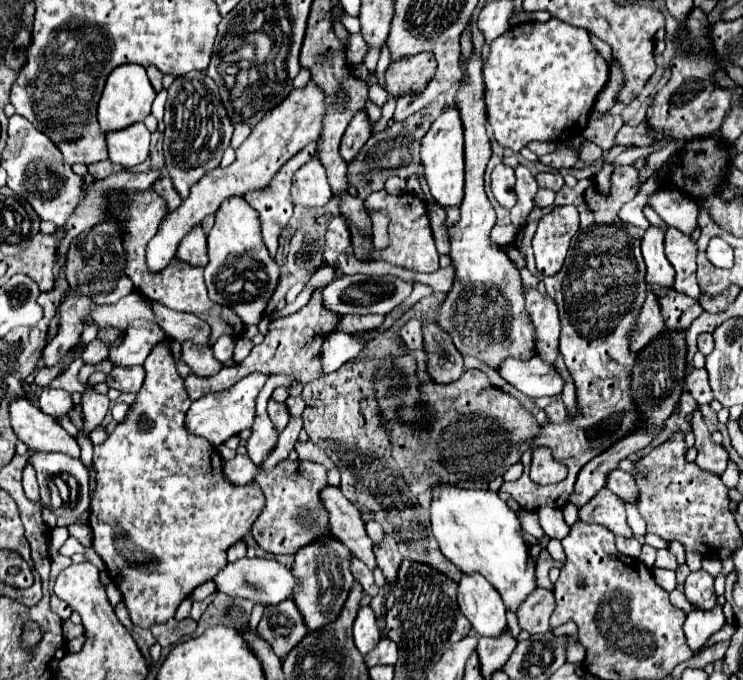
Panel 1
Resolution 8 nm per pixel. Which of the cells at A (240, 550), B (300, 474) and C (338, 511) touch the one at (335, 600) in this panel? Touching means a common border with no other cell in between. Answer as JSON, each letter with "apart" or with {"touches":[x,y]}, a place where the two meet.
{"A":"apart","B":{"touches":[312,541]},"C":{"touches":[343,543]}}

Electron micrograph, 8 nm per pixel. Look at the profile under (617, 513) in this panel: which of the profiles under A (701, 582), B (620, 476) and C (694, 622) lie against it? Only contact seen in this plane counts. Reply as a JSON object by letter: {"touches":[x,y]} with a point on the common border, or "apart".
{"A":"apart","B":{"touches":[615,494]},"C":"apart"}

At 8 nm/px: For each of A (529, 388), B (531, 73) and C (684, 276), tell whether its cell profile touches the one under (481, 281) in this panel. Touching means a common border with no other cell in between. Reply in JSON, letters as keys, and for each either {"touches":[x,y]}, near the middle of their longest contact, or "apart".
{"A":{"touches":[516,358]},"B":{"touches":[484,92]},"C":"apart"}

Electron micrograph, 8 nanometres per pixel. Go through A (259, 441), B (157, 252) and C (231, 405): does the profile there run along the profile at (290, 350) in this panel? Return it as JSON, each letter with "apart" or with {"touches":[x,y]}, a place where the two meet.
{"A":{"touches":[283,375]},"B":"apart","C":{"touches":[233,384]}}

